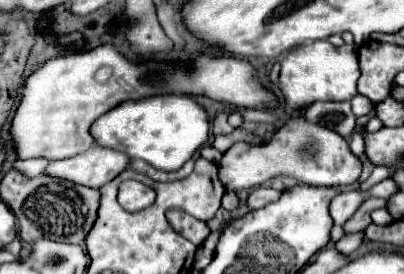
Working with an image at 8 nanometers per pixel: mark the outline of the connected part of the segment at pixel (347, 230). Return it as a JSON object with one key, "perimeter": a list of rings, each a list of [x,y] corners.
{"perimeter":[[[370,198],[366,200],[360,210],[344,224],[344,234],[356,234],[356,232],[362,232],[368,224],[370,224],[370,212],[376,210],[376,208],[384,208],[386,206],[386,200],[382,198]]]}

